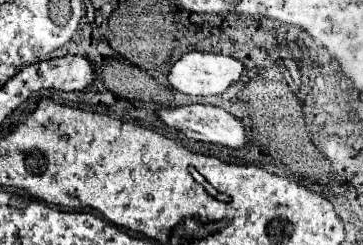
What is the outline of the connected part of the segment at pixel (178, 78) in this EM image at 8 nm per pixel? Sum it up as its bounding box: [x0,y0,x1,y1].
[167,52,243,96]

